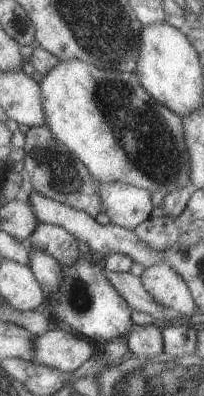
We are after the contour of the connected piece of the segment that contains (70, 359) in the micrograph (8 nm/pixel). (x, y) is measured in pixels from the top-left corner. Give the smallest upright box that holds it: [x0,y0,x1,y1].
[32,329,93,373]

